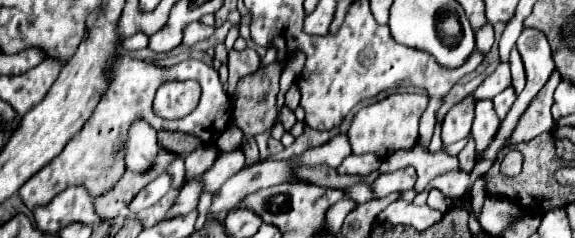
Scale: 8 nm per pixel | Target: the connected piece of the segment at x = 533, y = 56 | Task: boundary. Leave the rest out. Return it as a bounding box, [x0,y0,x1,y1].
[483,28,555,160]

